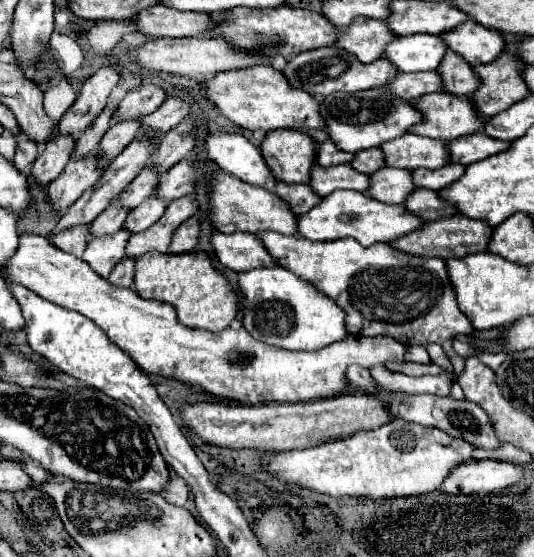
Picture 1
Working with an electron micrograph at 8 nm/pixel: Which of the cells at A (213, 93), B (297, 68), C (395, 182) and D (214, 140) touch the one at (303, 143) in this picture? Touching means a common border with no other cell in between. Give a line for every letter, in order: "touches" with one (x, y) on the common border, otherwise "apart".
A: touches (288, 128)
B: apart
C: apart
D: touches (267, 165)

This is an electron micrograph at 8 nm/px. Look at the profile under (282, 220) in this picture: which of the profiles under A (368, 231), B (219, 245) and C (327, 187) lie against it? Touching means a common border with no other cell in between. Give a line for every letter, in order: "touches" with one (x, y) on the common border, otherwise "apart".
A: touches (297, 225)
B: touches (238, 231)
C: apart

